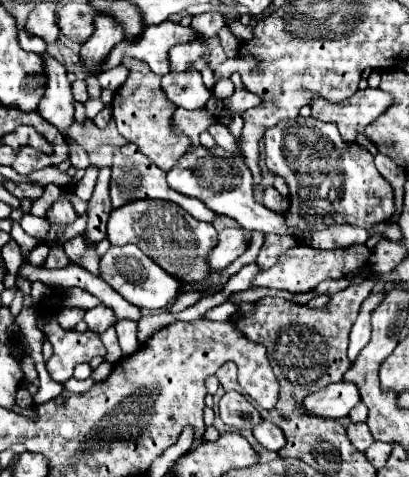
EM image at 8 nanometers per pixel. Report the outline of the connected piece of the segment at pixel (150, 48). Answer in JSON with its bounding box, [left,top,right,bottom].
[100,21,198,76]

